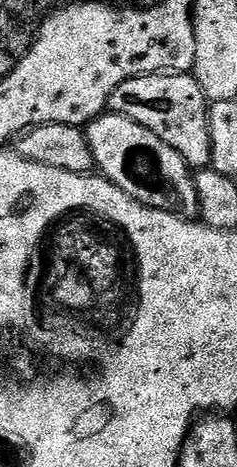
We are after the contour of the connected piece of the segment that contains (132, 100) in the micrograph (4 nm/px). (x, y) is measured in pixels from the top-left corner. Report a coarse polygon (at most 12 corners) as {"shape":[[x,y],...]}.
{"shape":[[192,73],[139,75],[111,110],[212,165],[210,101]]}

